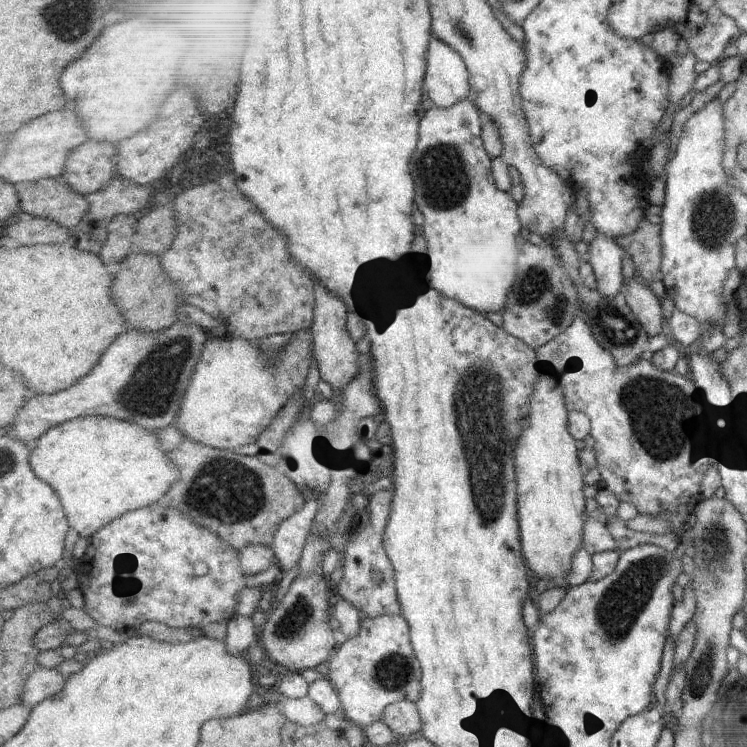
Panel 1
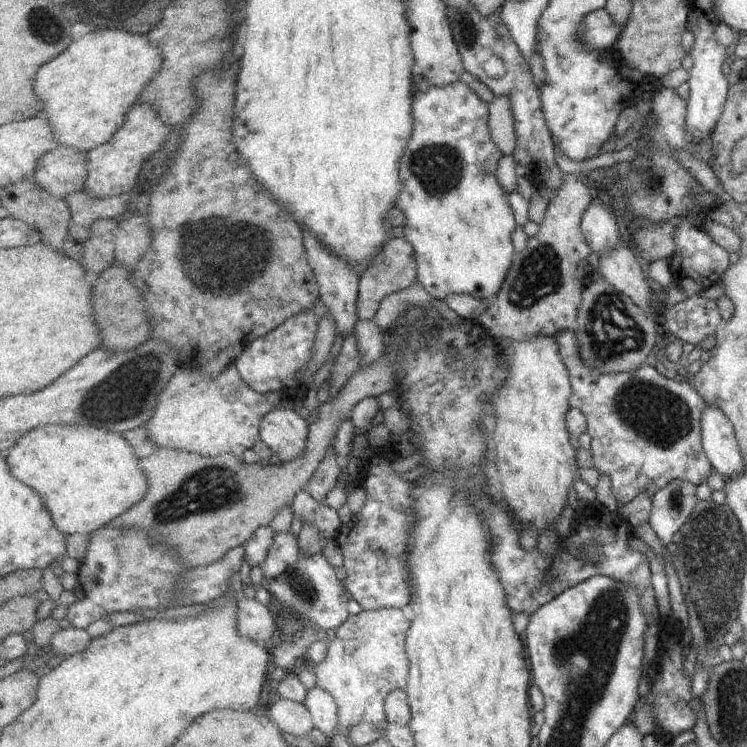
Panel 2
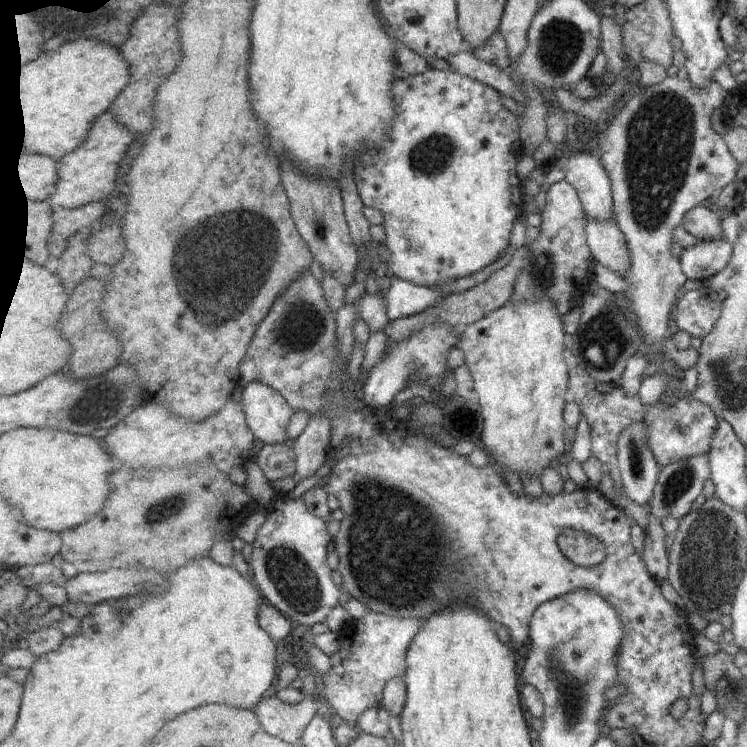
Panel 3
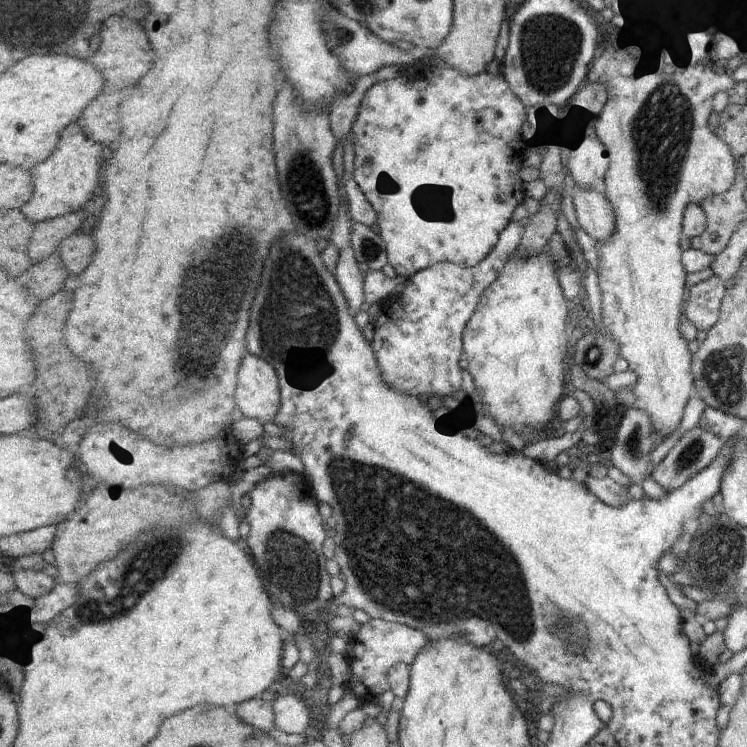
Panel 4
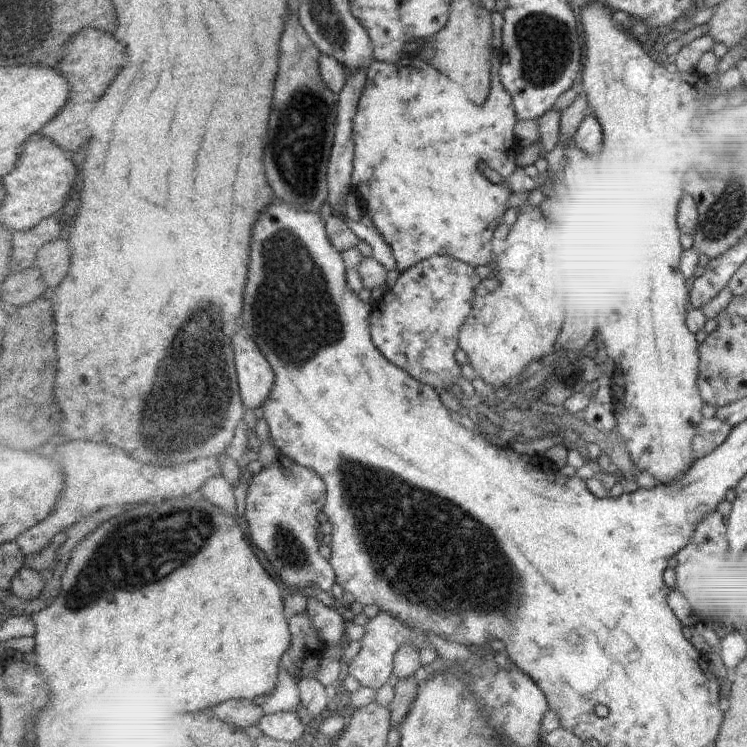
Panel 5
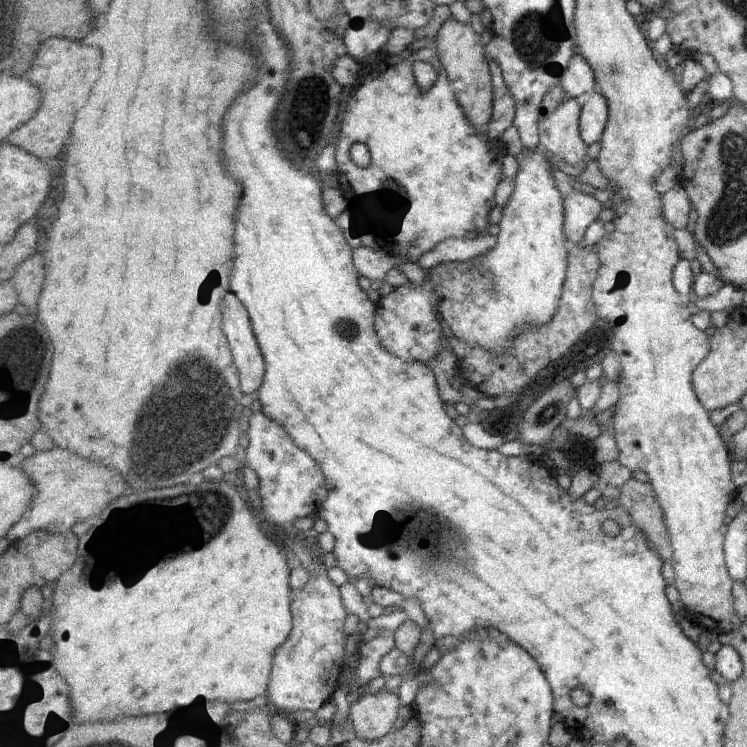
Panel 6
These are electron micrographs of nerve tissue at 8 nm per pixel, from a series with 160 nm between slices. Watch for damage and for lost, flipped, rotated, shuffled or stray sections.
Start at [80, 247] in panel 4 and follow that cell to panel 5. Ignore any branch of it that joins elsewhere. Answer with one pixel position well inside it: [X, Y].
[55, 259]

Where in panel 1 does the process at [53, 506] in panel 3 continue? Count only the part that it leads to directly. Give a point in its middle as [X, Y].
[102, 467]

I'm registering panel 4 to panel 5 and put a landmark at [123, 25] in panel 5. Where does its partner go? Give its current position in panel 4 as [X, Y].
[123, 25]

